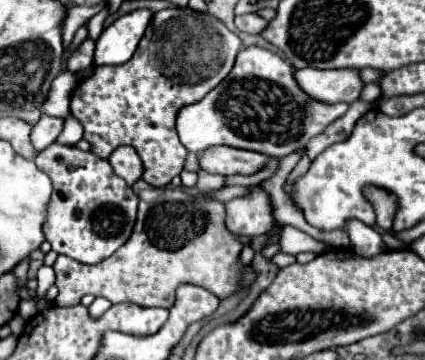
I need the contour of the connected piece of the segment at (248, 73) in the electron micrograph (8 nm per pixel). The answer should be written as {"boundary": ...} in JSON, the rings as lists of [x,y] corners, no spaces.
{"boundary":[[[260,46],[242,48],[228,78],[200,102],[188,104],[178,112],[176,130],[180,142],[188,152],[196,154],[216,144],[254,150],[276,158],[302,150],[312,136],[340,118],[348,110],[348,104],[322,104],[312,100],[300,90],[292,74],[292,66],[278,54]]]}

